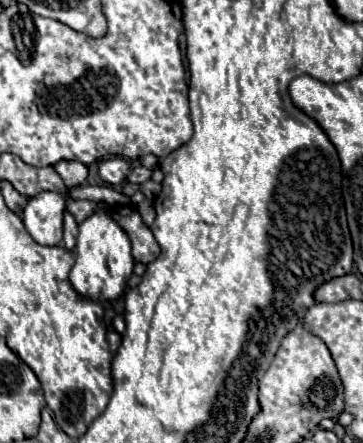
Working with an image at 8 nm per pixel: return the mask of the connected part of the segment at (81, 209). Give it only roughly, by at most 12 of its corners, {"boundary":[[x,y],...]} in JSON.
{"boundary":[[68,201],[68,211],[78,223],[88,219],[98,205],[94,201]]}

